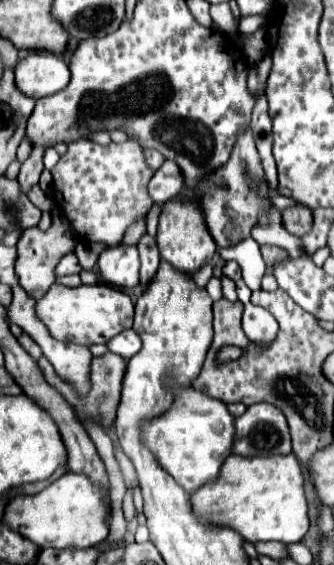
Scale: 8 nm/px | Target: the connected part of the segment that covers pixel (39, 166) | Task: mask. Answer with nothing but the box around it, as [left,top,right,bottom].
[18,146,44,192]

